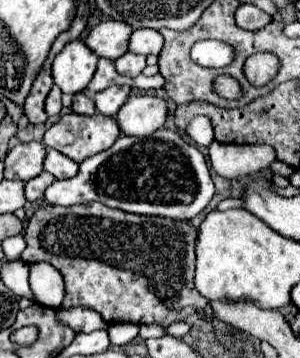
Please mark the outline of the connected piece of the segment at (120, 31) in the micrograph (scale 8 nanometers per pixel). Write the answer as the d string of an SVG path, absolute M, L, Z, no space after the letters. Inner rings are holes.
M112 19L102 21L88 33L86 45L98 57L116 61L128 51L130 33L132 33L132 27L128 27L128 23L120 23Z

